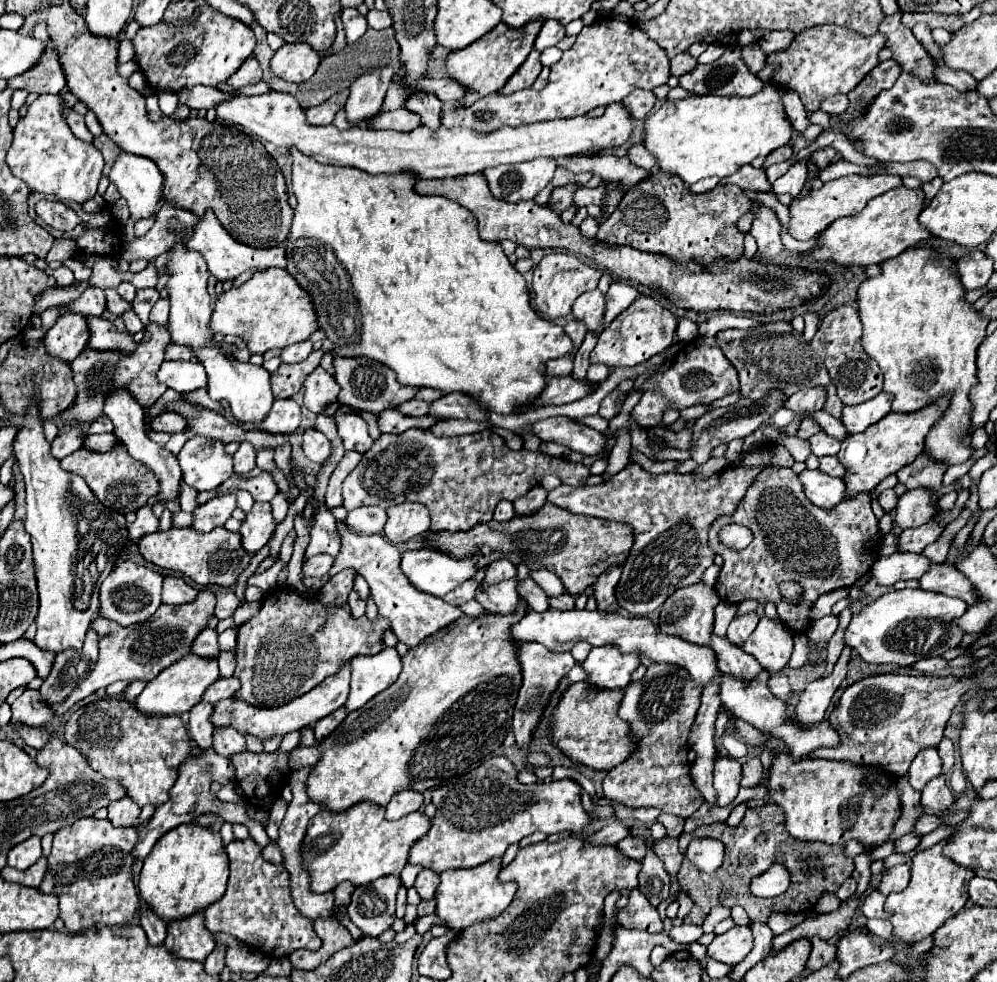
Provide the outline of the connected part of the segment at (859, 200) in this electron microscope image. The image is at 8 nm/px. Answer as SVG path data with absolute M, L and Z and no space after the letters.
M848 175L848 177L840 177L834 181L828 181L822 185L822 189L808 193L802 199L792 199L792 203L788 205L790 209L790 225L788 225L788 235L792 235L794 239L800 241L808 241L816 235L820 235L828 225L832 225L836 219L840 217L848 217L848 215L856 215L858 211L862 211L866 207L866 203L890 189L896 189L902 185L902 179L898 175L874 175L874 177L862 177L862 175Z

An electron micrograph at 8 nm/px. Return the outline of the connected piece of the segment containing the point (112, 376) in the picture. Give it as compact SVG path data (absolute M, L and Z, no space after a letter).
M150 323L144 329L144 333L146 333L144 341L138 345L134 355L130 355L130 357L122 357L120 353L110 353L110 351L84 349L72 361L74 383L78 385L78 397L76 397L76 403L60 415L62 419L74 419L80 423L96 421L102 415L104 397L116 387L128 389L140 401L140 405L152 405L164 395L166 385L156 379L156 373L164 361L164 351L170 343L170 333L168 333L166 325L156 325L156 323Z

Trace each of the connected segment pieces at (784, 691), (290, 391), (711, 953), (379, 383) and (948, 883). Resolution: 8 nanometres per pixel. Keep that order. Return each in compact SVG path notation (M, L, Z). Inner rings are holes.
M784 671L772 673L770 679L768 679L768 687L770 687L770 691L772 691L774 697L778 697L782 701L790 699L790 683L788 683L788 677L784 675Z
M328 339L324 341L324 345L318 351L312 351L310 357L302 363L282 363L272 375L270 375L270 383L272 383L272 393L276 399L288 399L292 395L296 395L304 383L304 379L320 365L320 359L324 357L324 353L332 353L334 351L334 343L330 343Z
M732 927L724 935L714 937L706 949L706 955L728 965L738 965L752 951L752 945L754 937L750 927Z
M336 357L334 367L336 367L334 377L340 385L338 401L342 401L344 405L354 405L354 409L360 409L360 411L380 413L382 409L398 407L398 405L414 399L418 393L418 387L398 383L396 373L390 367L380 365L378 361L368 359L368 357Z
M946 841L936 843L934 847L920 851L912 857L912 879L908 887L900 893L890 893L886 899L886 909L894 915L890 923L894 925L894 937L900 941L920 941L942 927L946 919L956 915L968 901L968 881L974 877L974 871L954 863L942 855Z

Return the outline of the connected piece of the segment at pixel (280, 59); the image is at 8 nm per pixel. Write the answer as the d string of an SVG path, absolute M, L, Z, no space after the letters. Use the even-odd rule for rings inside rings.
M286 43L274 53L270 67L278 77L292 83L302 83L316 73L320 59L322 57L308 43Z

